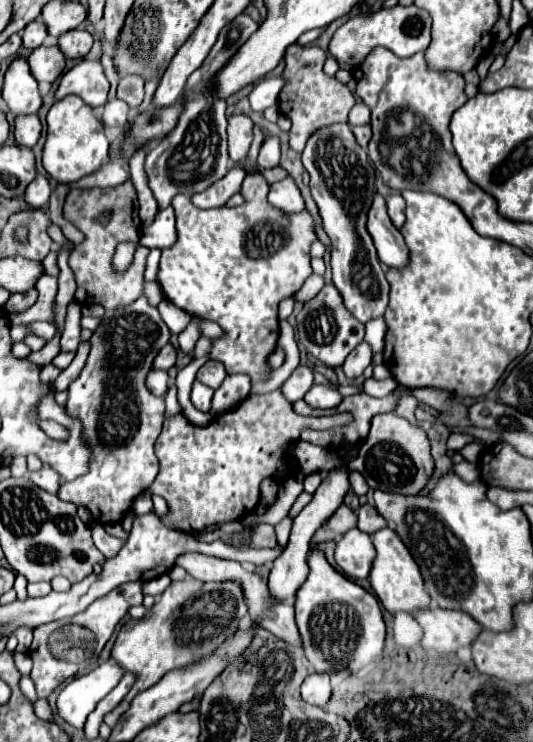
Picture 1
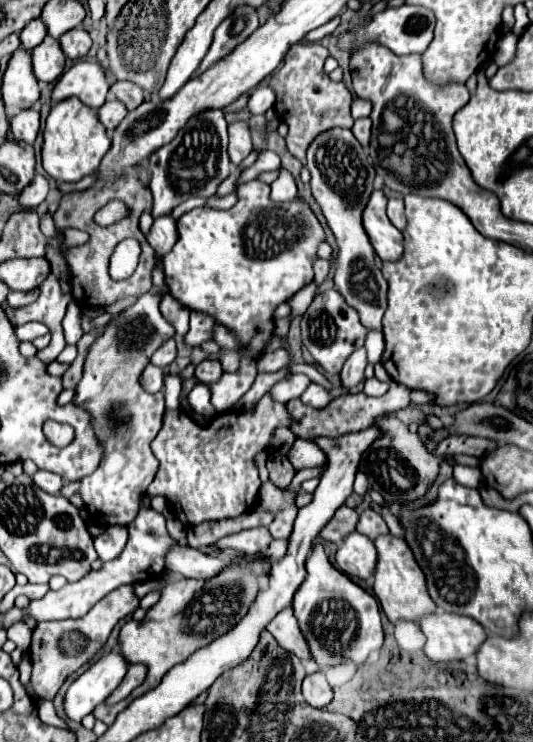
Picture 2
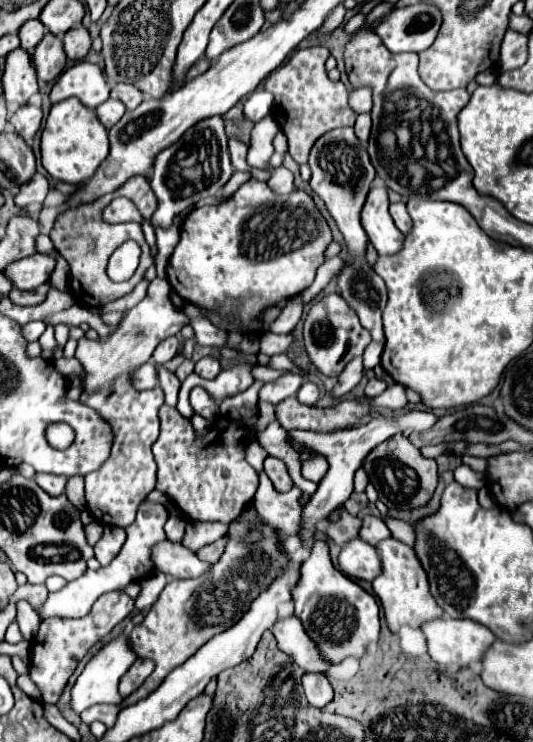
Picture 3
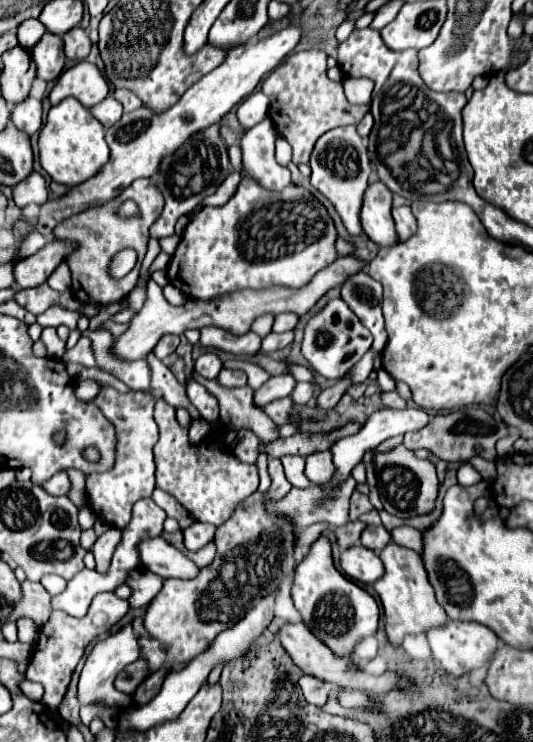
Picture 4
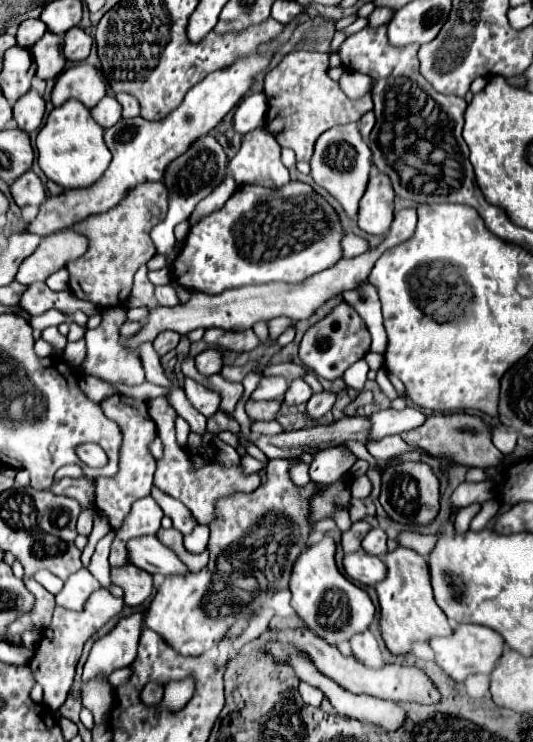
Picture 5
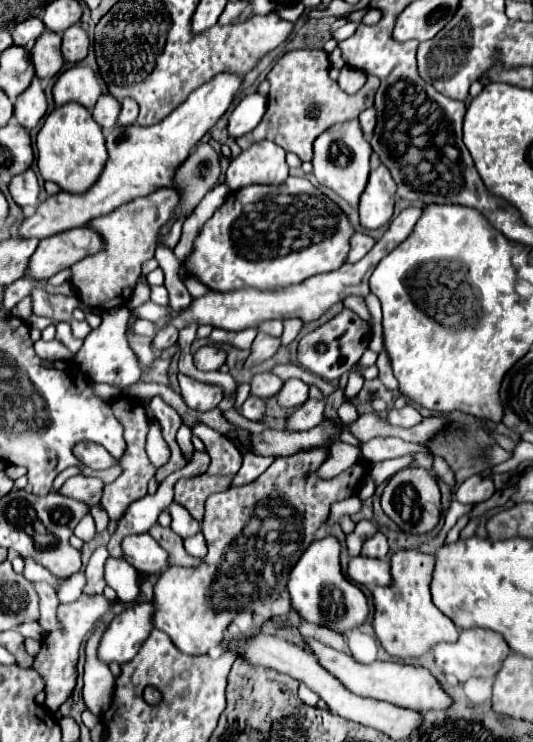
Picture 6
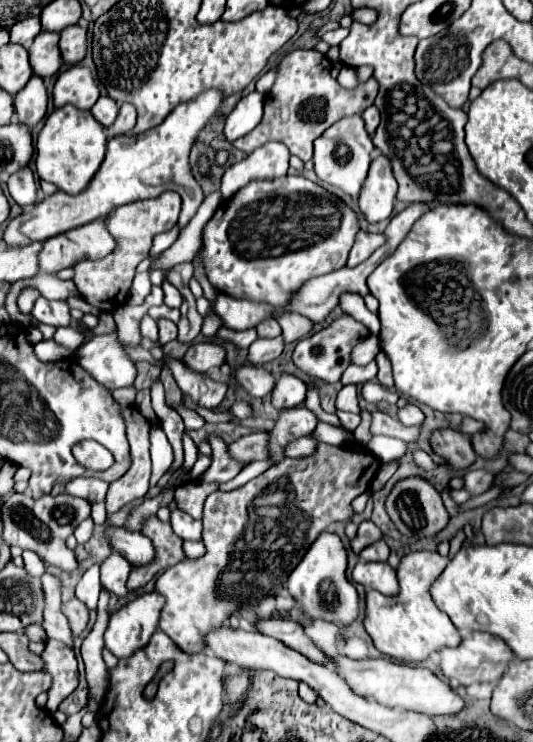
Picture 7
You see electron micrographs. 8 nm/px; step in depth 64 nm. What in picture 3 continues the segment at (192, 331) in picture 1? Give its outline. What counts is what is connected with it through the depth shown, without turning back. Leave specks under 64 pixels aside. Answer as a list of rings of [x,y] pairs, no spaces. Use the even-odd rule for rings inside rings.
[[[192,304],[184,306],[184,310],[188,312],[190,326],[194,330],[194,340],[200,346],[224,346],[224,342],[226,342],[226,330],[220,330],[218,326],[214,326],[212,322],[208,322],[204,316],[200,316],[200,312]]]

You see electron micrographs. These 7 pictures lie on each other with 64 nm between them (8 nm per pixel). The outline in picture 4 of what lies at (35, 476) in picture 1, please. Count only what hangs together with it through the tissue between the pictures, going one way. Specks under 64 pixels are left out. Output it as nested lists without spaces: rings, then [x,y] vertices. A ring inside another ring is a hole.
[[[58,472],[56,476],[44,480],[40,486],[42,486],[48,494],[52,494],[52,496],[62,496],[62,494],[68,492],[70,480],[68,480],[68,474],[66,474],[66,472]]]

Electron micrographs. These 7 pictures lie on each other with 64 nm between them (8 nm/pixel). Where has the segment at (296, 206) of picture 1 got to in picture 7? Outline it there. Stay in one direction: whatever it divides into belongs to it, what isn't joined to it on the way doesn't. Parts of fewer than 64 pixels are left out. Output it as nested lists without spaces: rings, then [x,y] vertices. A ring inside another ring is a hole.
[[[268,142],[226,168],[222,176],[222,198],[232,196],[252,180],[276,180],[288,172],[290,152],[280,142]]]

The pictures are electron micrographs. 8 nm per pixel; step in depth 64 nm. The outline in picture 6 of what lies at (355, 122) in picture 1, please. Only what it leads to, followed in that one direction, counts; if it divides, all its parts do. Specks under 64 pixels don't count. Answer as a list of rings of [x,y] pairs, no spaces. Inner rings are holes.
[[[344,66],[344,68],[340,70],[338,84],[340,84],[340,88],[342,88],[344,92],[354,94],[356,90],[360,90],[360,88],[364,86],[364,82],[366,82],[366,74],[364,74],[364,72],[352,70],[352,68],[348,68],[348,66]]]

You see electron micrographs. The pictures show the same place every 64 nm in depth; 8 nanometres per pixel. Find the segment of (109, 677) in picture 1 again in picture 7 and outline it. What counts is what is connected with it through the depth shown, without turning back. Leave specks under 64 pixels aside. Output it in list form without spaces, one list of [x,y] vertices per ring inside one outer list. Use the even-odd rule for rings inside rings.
[[[156,592],[138,596],[124,608],[114,612],[104,634],[104,646],[116,658],[130,658],[138,648],[148,644],[158,626],[158,616],[164,602]]]

